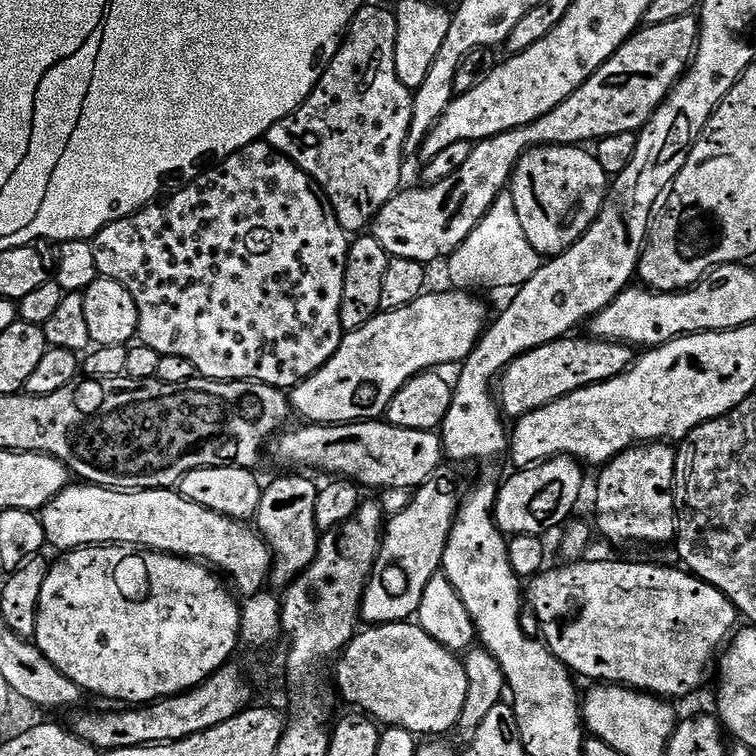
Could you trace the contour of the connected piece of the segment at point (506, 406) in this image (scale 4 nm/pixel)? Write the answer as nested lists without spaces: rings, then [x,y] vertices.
[[[576,338],[555,340],[546,346],[538,346],[526,354],[522,354],[509,368],[505,368],[500,373],[498,377],[498,403],[500,411],[505,417],[519,418],[525,416],[558,398],[562,398],[566,394],[574,394],[574,390],[582,390],[586,386],[594,386],[615,376],[621,376],[634,363],[634,352],[629,345],[617,344],[615,340],[572,339]]]

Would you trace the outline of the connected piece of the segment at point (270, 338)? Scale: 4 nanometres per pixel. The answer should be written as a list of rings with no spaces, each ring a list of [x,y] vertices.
[[[266,142],[246,146],[230,158],[201,171],[195,180],[185,183],[183,187],[181,192],[174,193],[165,204],[153,202],[132,216],[110,222],[97,236],[92,237],[90,243],[99,275],[130,290],[140,315],[139,343],[150,346],[150,350],[154,350],[160,357],[186,358],[186,362],[195,366],[197,373],[206,380],[257,380],[259,384],[269,384],[271,388],[295,388],[306,378],[313,376],[319,368],[326,366],[330,358],[334,358],[346,335],[340,311],[348,261],[349,233],[338,222],[332,203],[324,195],[320,185],[311,180],[295,162],[287,160]]]

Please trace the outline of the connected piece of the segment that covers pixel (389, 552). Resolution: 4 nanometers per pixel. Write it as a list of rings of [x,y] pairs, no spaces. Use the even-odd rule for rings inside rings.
[[[441,470],[422,487],[415,489],[410,506],[406,506],[402,514],[387,521],[380,553],[360,603],[360,618],[365,625],[398,624],[415,617],[422,602],[422,590],[426,590],[426,582],[430,582],[430,578],[441,571],[446,542],[459,508],[456,480],[447,470]]]

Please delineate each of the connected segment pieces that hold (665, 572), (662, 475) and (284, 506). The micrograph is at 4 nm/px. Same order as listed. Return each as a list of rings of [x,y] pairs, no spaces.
[[[585,559],[583,562],[568,562],[565,568],[552,568],[540,573],[539,576],[531,577],[529,586],[526,588],[526,604],[536,615],[536,624],[540,627],[539,635],[542,637],[548,649],[553,652],[568,671],[577,677],[585,676],[592,682],[603,682],[608,686],[623,686],[638,692],[647,692],[650,696],[661,698],[673,698],[672,696],[688,696],[696,692],[708,680],[708,671],[713,671],[722,649],[731,641],[737,631],[738,613],[736,607],[727,600],[714,586],[710,586],[705,580],[700,580],[687,570],[676,568],[659,568],[656,564],[623,564],[620,560],[592,560]]]
[[[653,442],[642,444],[635,448],[628,448],[622,454],[618,454],[614,459],[599,469],[600,477],[596,480],[596,520],[595,527],[608,540],[613,540],[616,544],[668,544],[671,545],[676,539],[676,448],[668,442]]]
[[[280,474],[272,485],[265,487],[260,494],[258,510],[254,517],[254,527],[263,536],[272,551],[271,587],[283,590],[294,583],[314,562],[318,554],[322,535],[314,522],[314,502],[318,484],[307,480],[304,474]]]

